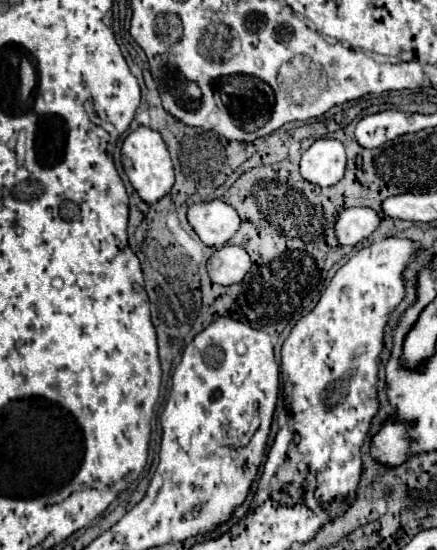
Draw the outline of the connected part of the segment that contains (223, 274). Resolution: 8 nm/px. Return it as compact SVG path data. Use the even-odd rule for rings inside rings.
M222 246L208 258L208 274L212 282L230 286L240 282L250 270L250 256L242 246Z

